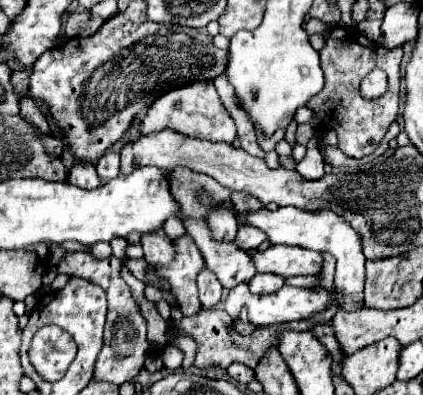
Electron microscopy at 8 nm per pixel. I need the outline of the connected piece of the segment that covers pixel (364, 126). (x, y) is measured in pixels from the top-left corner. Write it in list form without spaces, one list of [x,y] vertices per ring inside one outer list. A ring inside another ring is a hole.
[[[310,19],[306,23],[308,35],[322,35],[326,39],[324,49],[320,51],[320,65],[324,71],[324,87],[318,95],[314,95],[308,101],[308,109],[314,111],[314,117],[310,123],[300,125],[296,131],[296,143],[306,145],[310,137],[320,129],[328,127],[334,129],[338,135],[338,147],[354,159],[360,159],[364,155],[370,155],[380,141],[384,139],[384,133],[394,123],[398,115],[398,91],[400,91],[400,61],[402,61],[402,49],[386,51],[382,45],[366,39],[356,27],[344,27],[334,25],[326,27],[320,19]],[[372,69],[384,69],[388,73],[390,89],[388,93],[378,101],[366,101],[360,97],[360,81],[372,71]]]

